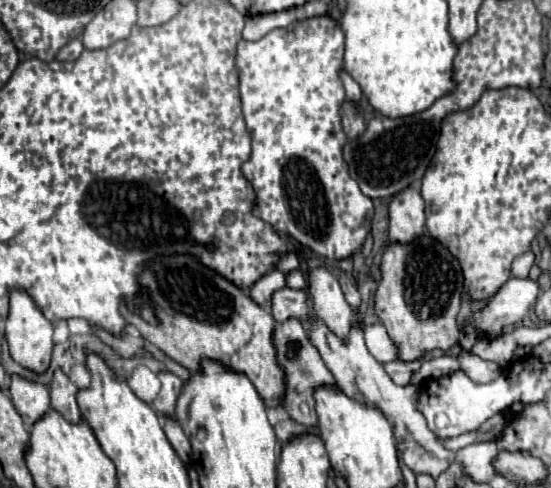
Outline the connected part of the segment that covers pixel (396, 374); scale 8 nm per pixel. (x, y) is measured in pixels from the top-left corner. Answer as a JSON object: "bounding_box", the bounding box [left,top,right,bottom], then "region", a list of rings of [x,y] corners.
{"bounding_box":[384,360,420,386],"region":[[[416,360],[416,362],[410,362],[410,364],[404,364],[404,362],[386,362],[386,364],[384,364],[384,370],[388,372],[388,376],[390,376],[396,384],[400,384],[400,386],[408,384],[410,374],[412,374],[414,370],[418,370],[418,368],[420,368],[420,362],[418,362],[418,360]]]}

